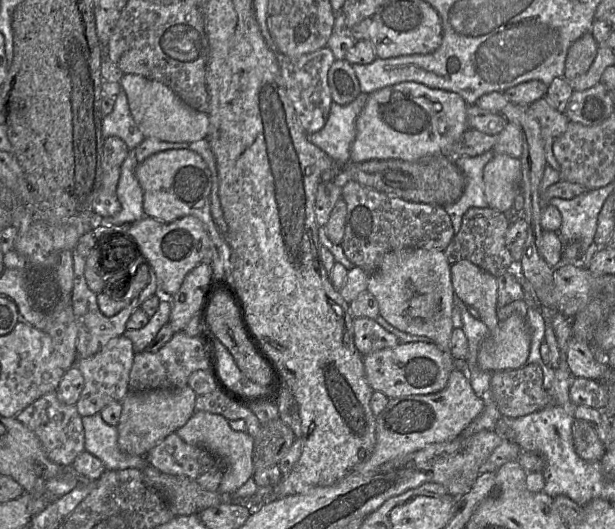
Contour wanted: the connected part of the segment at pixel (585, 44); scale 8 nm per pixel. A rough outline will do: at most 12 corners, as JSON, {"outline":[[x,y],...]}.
{"outline":[[592,32],[569,48],[564,78],[572,82],[586,73],[598,52]]}

